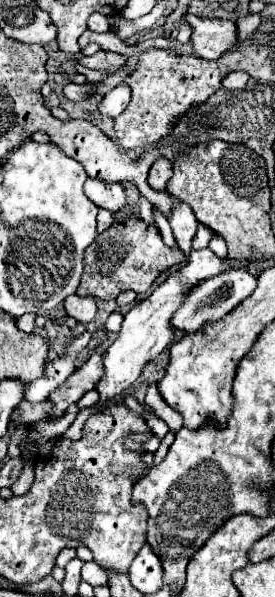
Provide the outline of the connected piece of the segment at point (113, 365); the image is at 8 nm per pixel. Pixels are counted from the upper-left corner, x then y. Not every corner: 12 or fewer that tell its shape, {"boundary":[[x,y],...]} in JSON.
{"boundary":[[210,248],[192,250],[124,316],[102,354],[100,406],[120,396],[172,342],[180,292],[230,270]]}

